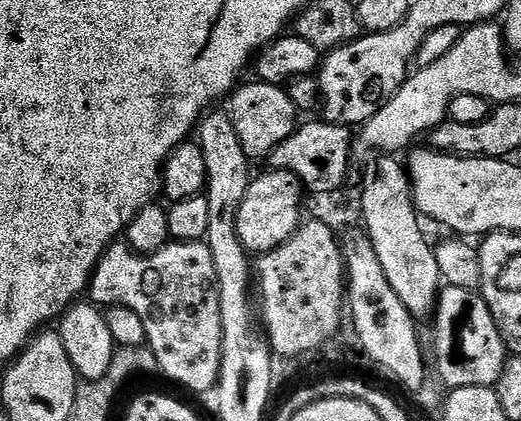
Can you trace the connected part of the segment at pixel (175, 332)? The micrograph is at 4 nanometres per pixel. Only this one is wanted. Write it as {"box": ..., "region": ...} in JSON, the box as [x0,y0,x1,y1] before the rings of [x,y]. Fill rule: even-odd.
{"box":[88,240,222,394],"region":[[[119,240],[107,248],[98,259],[98,266],[90,278],[88,298],[99,308],[123,306],[146,321],[146,346],[154,353],[158,369],[178,386],[206,394],[219,383],[222,366],[221,292],[212,252],[205,241],[175,242],[160,248],[152,255],[139,254]]]}

